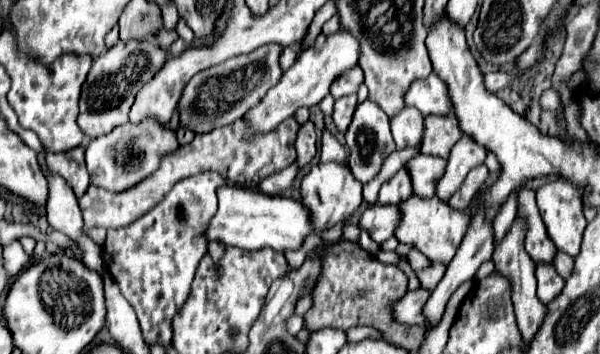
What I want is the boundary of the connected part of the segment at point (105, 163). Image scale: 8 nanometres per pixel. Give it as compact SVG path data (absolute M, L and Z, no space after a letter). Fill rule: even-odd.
M145 119L141 125L127 123L127 125L115 127L111 133L91 139L89 145L85 147L91 185L103 187L107 191L125 191L137 185L141 179L155 173L159 167L159 159L165 153L175 151L177 147L179 143L175 133L157 125L153 119Z

